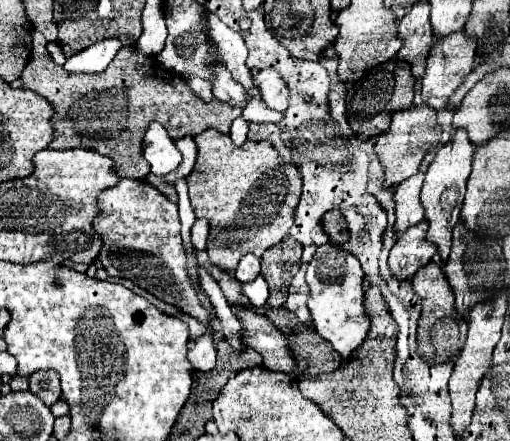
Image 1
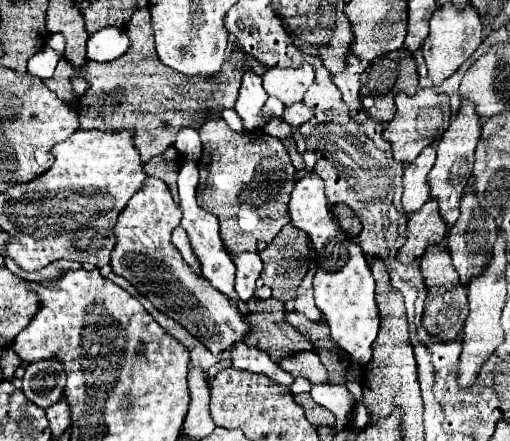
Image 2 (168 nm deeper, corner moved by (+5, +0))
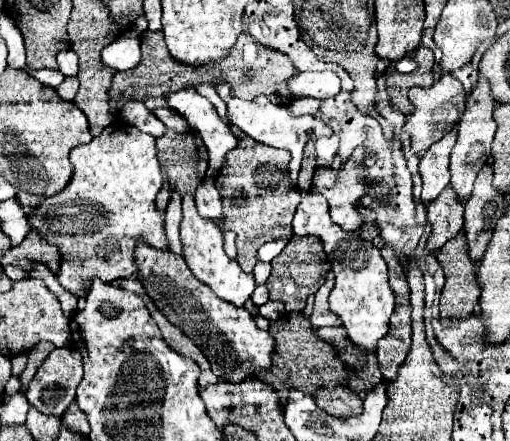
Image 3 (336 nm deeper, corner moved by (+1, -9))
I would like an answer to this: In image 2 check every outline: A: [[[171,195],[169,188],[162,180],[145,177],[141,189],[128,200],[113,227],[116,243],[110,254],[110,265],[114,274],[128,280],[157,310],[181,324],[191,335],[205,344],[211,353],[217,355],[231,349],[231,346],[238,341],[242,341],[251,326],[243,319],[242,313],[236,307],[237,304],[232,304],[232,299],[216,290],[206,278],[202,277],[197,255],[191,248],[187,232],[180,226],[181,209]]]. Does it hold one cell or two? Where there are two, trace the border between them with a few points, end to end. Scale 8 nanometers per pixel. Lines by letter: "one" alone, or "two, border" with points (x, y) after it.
A: two, border (179, 226), (171, 233), (170, 240), (188, 267), (196, 275), (201, 276)

